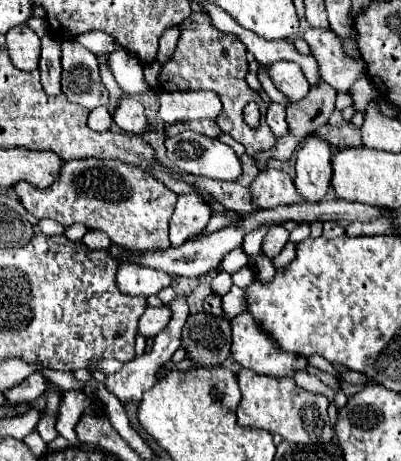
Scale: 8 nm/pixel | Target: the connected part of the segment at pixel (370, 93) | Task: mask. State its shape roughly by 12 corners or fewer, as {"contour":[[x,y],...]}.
{"contour":[[370,77],[350,87],[354,107],[364,111],[370,99],[380,97]]}

